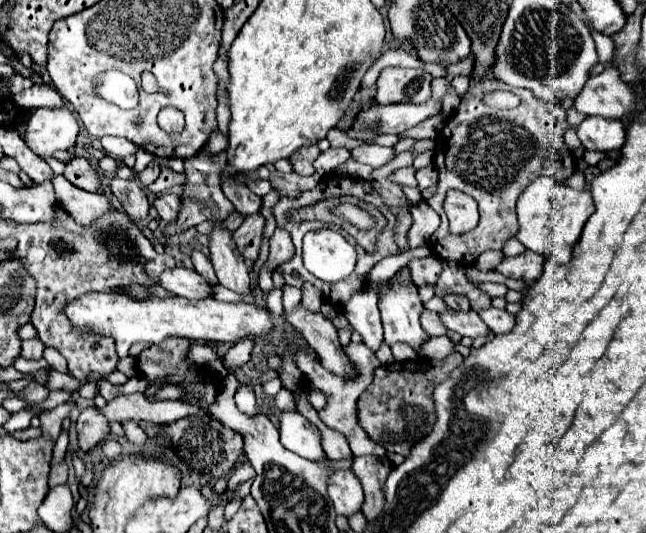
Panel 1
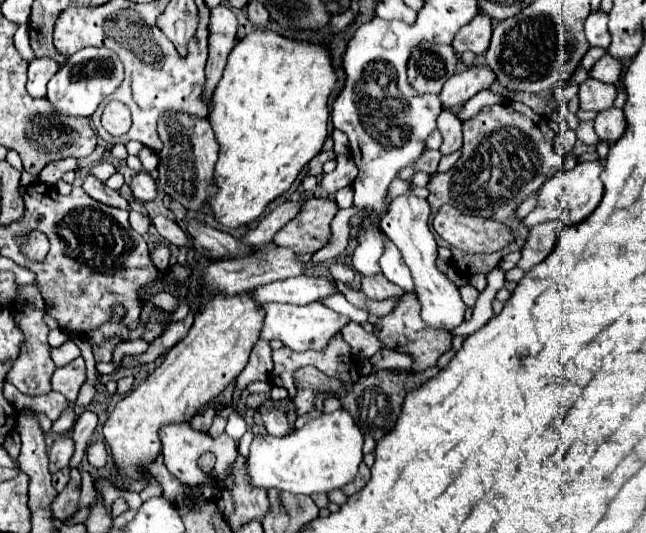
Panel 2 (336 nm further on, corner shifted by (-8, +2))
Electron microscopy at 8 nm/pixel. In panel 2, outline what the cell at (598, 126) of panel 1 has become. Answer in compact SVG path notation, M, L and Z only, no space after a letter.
M611 107L607 111L597 113L597 117L595 117L595 133L599 135L599 139L603 139L607 143L615 143L623 135L625 127L627 127L627 123L625 123L623 109Z

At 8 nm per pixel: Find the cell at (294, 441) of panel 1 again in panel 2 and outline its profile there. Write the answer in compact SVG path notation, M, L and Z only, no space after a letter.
M277 409L269 411L263 415L263 421L265 421L265 427L267 427L267 433L269 435L275 435L275 437L283 437L291 431L291 425L287 421L287 417L283 413L279 413Z

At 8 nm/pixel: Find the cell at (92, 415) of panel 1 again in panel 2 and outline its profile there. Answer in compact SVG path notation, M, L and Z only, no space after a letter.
M57 437L51 451L49 451L49 467L51 473L59 471L61 467L67 467L75 451L75 441L71 437Z

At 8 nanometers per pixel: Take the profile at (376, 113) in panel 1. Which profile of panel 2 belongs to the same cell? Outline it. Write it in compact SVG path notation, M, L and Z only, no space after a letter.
M473 65L461 73L455 73L451 79L447 79L439 93L439 99L445 109L461 107L475 93L479 93L481 89L487 89L493 81L495 81L495 75L489 67Z

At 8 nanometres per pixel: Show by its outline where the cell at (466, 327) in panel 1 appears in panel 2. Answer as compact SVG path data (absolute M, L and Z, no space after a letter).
M387 241L387 249L385 249L385 255L383 255L383 259L379 261L379 265L381 265L383 275L385 275L391 283L399 285L403 291L411 291L411 293L415 291L411 271L409 271L409 267L403 263L403 259L401 259L401 255L399 255L399 249L397 249L393 243Z

